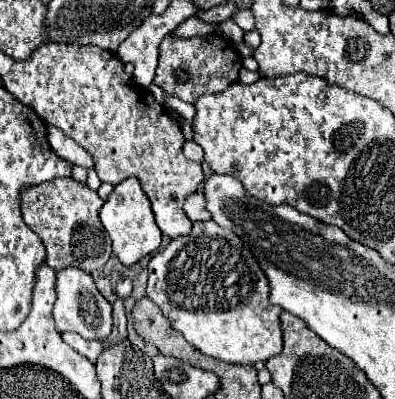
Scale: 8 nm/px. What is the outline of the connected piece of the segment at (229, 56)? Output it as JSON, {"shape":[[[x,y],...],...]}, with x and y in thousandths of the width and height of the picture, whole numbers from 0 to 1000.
{"shape":[[[428,80],[403,110],[403,165],[387,211],[413,221],[423,236],[453,241],[463,256],[494,256],[514,236],[544,236],[580,221],[605,201],[605,175],[615,170],[610,135],[595,110],[559,85],[489,90],[489,95],[443,95]]]}

